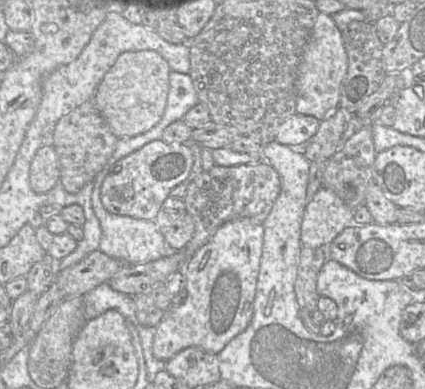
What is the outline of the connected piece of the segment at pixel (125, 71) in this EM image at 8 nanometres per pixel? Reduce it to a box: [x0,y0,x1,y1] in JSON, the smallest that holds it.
[92,50,170,138]

